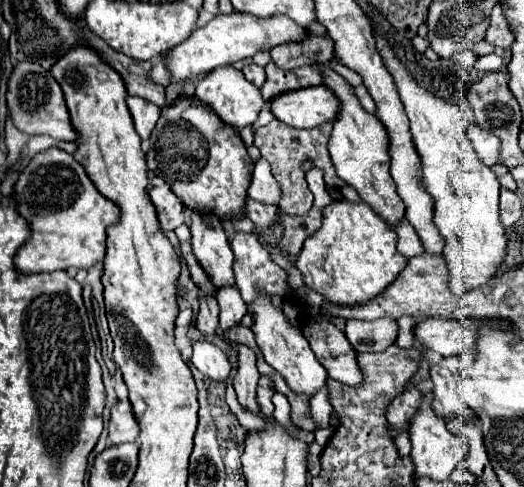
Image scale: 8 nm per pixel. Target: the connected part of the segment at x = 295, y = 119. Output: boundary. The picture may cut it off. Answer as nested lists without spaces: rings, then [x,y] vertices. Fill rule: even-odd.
[[[324,85],[308,87],[304,91],[290,91],[272,101],[274,117],[298,129],[312,129],[326,121],[334,121],[338,111],[338,97]]]

